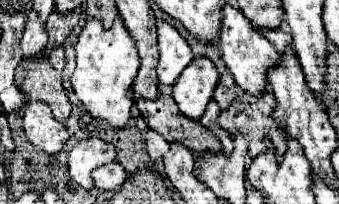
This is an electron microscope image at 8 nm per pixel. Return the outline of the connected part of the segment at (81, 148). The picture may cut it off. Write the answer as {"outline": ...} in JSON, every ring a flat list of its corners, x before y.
{"outline":[[85,138,79,140,67,156,69,176,83,188,93,188,91,170,103,164,113,162,115,146,101,138]]}

